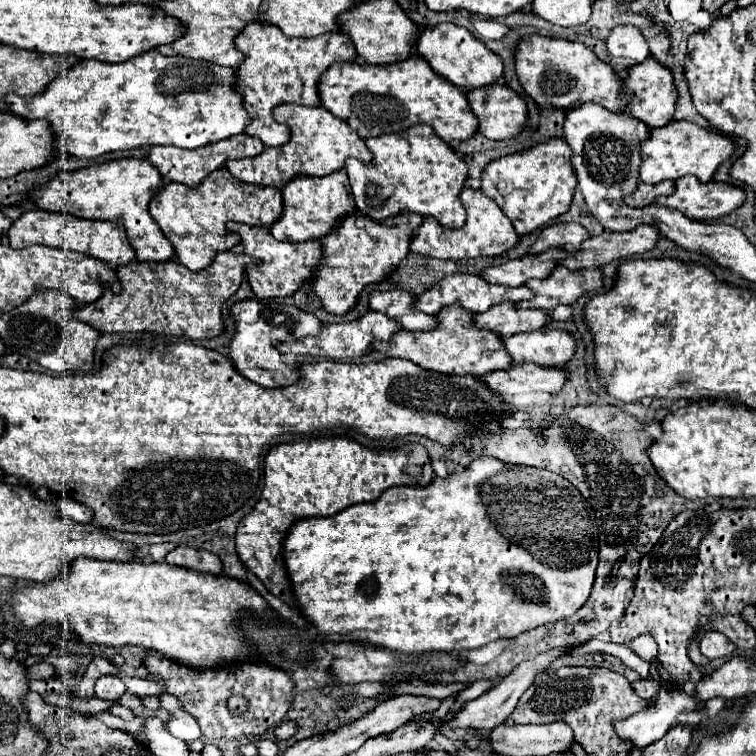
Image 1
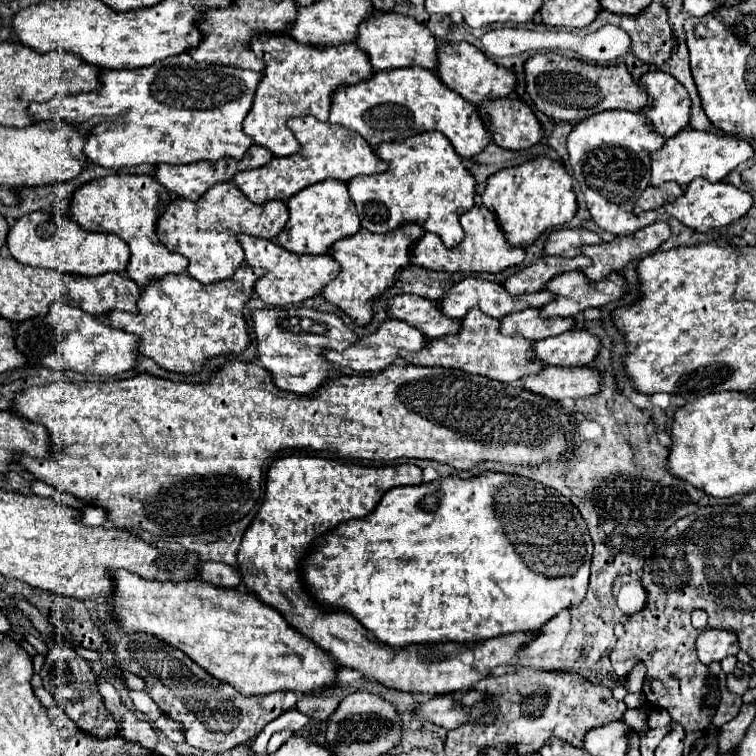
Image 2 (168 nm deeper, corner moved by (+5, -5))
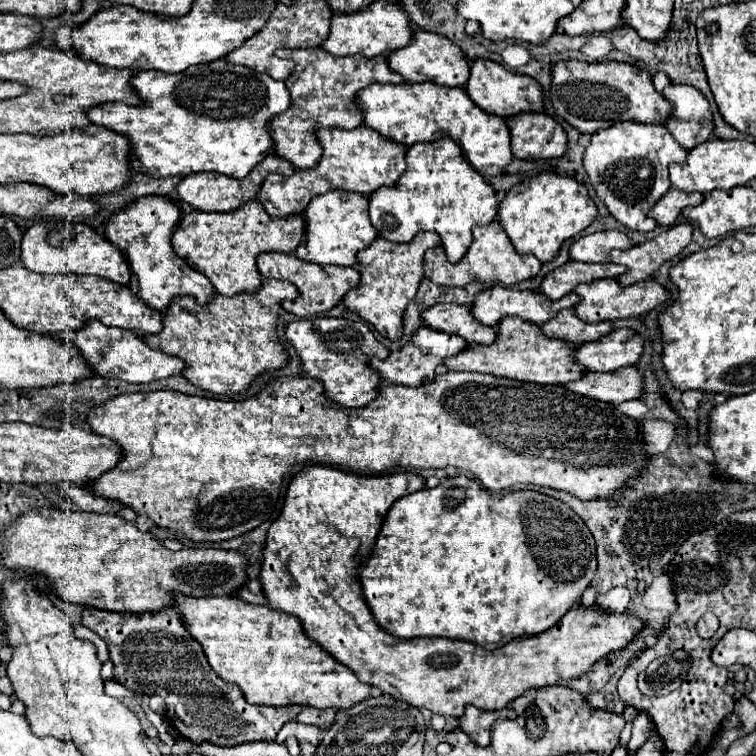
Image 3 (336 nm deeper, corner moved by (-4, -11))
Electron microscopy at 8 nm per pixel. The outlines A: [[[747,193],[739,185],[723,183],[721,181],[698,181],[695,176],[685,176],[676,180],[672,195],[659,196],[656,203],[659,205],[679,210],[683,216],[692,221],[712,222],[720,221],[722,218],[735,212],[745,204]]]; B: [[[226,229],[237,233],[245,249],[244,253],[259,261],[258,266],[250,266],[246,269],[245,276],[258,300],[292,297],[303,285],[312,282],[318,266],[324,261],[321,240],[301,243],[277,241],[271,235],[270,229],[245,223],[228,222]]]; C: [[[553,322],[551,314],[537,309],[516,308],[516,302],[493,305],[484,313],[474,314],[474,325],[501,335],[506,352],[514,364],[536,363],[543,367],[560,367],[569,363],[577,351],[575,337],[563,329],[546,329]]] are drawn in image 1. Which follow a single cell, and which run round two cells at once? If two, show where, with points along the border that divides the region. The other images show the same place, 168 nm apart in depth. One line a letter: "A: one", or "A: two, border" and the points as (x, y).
A: one
B: one
C: two, border (545, 328), (541, 327), (528, 332), (517, 332), (503, 338)

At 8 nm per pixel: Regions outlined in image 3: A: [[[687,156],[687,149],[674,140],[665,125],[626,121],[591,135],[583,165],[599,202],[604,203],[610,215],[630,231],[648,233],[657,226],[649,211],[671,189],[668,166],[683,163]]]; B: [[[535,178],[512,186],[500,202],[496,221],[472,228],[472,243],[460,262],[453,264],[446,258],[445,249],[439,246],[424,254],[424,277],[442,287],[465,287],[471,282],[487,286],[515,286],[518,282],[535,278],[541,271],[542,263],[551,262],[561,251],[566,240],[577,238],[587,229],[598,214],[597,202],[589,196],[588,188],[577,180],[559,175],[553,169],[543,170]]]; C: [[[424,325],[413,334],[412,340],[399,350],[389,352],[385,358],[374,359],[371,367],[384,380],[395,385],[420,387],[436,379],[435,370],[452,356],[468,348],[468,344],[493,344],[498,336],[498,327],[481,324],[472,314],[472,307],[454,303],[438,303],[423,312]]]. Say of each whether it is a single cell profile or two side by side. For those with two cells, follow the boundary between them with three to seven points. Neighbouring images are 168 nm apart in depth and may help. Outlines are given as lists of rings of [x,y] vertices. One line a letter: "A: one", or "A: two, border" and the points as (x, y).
A: one
B: two, border (498, 220), (512, 245), (521, 253), (530, 252), (541, 263)
C: two, border (424, 325), (460, 335), (468, 343)

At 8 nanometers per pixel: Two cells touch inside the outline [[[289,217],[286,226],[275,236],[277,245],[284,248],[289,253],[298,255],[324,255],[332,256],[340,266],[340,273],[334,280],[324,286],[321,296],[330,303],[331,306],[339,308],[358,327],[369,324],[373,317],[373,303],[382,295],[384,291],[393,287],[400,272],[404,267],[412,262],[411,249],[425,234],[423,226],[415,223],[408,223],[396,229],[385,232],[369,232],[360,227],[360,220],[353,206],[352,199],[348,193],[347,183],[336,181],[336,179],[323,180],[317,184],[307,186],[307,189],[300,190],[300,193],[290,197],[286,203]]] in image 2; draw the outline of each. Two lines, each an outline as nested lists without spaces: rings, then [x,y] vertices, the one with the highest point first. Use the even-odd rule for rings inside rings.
[[[336,179],[323,180],[307,186],[290,197],[286,203],[289,217],[286,226],[275,236],[277,245],[289,253],[298,255],[324,255],[338,240],[354,234],[360,228],[360,220],[348,193],[347,183]]]
[[[408,223],[385,232],[369,232],[359,228],[354,234],[334,242],[327,250],[340,266],[340,273],[324,286],[321,296],[331,306],[339,308],[358,327],[369,324],[373,317],[373,303],[384,291],[393,287],[400,272],[412,262],[411,249],[425,234],[423,226]]]

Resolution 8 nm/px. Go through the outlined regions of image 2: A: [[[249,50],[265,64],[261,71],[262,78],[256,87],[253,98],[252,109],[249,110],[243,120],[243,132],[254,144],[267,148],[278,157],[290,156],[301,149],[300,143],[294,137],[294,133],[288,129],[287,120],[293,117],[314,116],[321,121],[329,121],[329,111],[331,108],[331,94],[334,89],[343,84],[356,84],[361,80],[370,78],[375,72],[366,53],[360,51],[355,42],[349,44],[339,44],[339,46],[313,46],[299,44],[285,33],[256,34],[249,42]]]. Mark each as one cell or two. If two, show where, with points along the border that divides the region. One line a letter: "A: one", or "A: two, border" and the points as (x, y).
A: one

